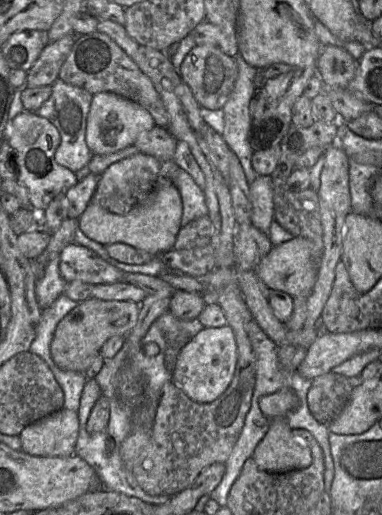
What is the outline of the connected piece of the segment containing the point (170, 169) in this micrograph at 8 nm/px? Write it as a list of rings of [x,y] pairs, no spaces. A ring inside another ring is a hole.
[[[166,160],[161,170],[161,176],[171,180],[180,191],[182,197],[181,227],[189,222],[208,215],[203,190],[192,177],[173,160]]]

